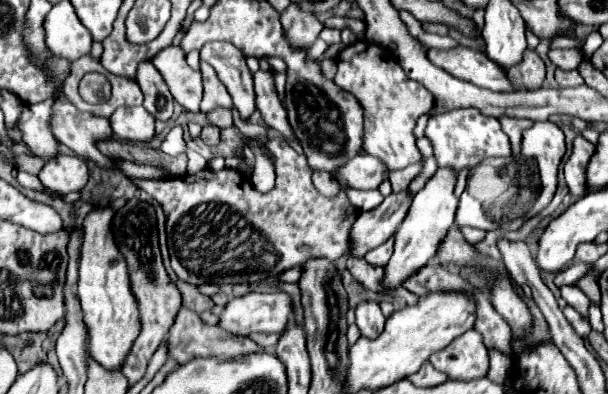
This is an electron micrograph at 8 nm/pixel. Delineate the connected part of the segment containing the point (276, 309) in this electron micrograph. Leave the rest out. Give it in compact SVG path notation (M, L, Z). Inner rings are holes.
M250 292L232 298L220 316L220 326L232 334L248 336L252 332L284 332L294 318L294 304L286 292Z

